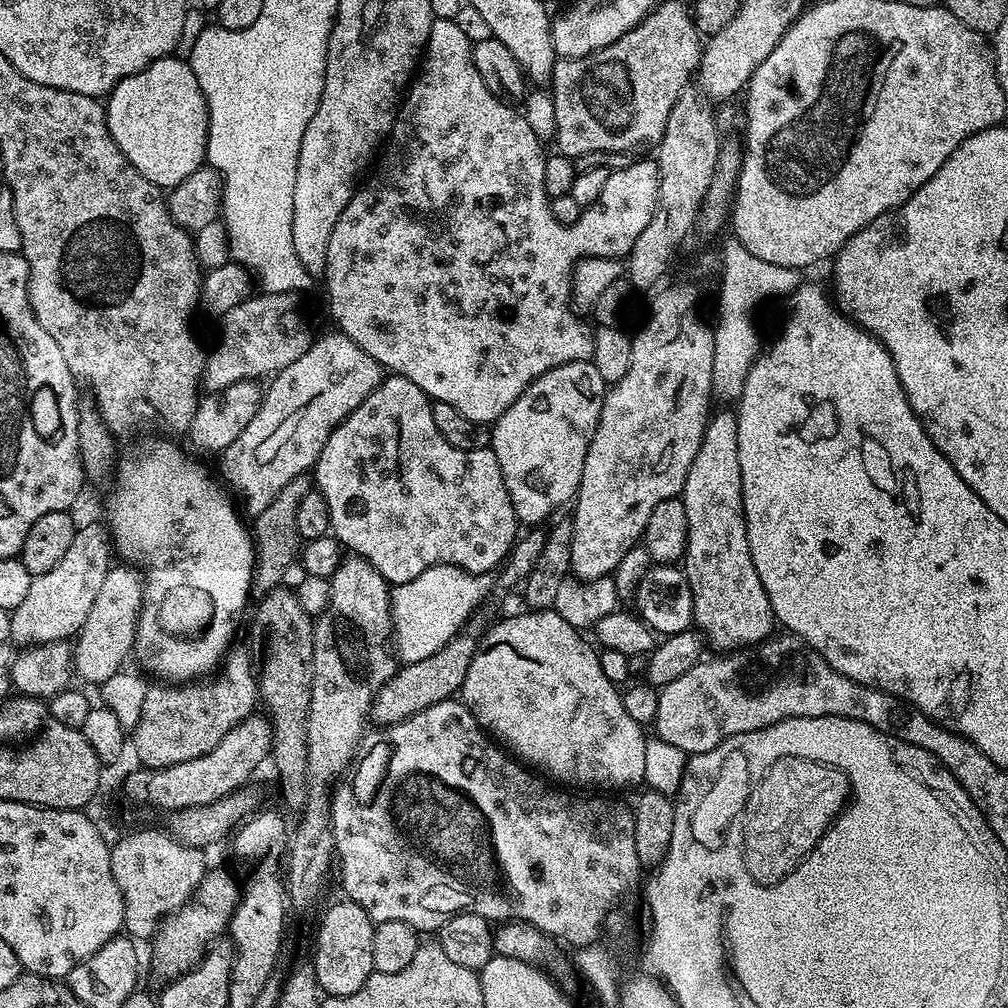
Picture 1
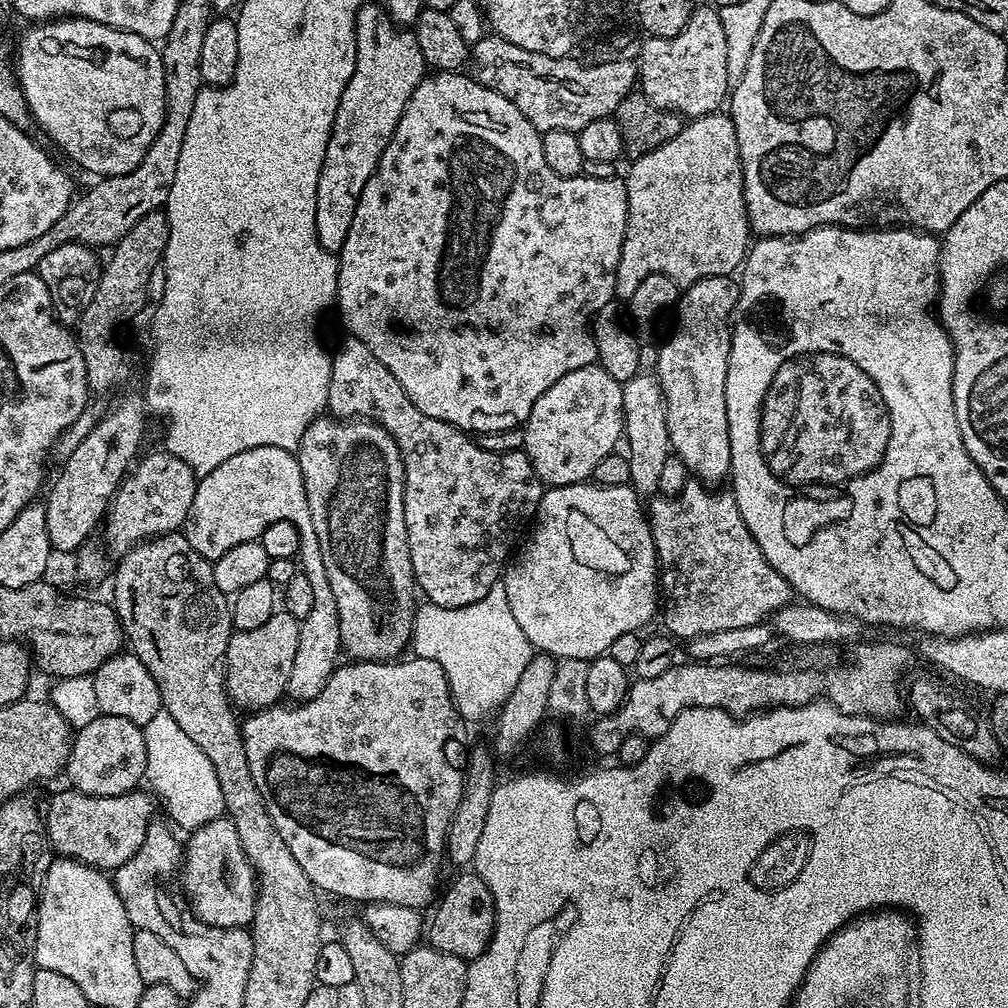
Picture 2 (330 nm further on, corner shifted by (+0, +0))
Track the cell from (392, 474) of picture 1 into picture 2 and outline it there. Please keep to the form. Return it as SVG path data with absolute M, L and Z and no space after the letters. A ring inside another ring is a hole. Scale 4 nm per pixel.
M345 335L344 341L331 353L330 390L327 411L336 418L359 418L381 424L394 438L404 463L404 517L406 538L410 546L412 572L423 599L443 608L470 606L486 594L501 579L513 551L516 535L529 527L546 491L536 477L532 463L524 451L491 452L482 450L469 433L461 432L453 424L422 414L414 402L398 386L398 378L374 358L366 342Z

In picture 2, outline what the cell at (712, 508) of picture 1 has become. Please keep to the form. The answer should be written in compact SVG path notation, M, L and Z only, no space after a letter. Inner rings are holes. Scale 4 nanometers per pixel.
M711 276L687 285L675 305L676 333L665 342L656 356L654 375L664 391L666 426L672 452L687 466L689 473L705 486L720 486L732 471L730 430L726 418L726 370L730 366L732 329L730 317L740 297L740 285L732 276Z

